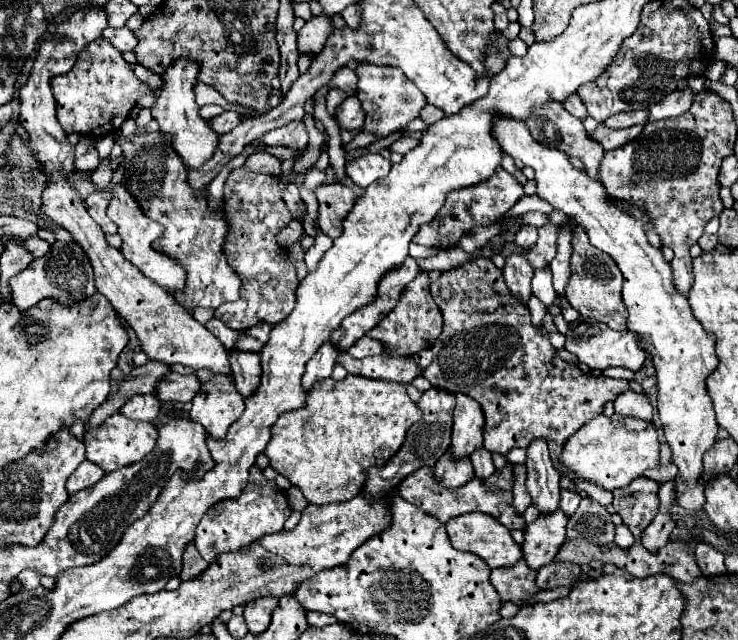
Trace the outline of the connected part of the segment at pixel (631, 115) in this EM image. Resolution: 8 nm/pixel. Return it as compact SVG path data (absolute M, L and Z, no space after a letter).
M638 110L638 112L622 112L618 116L610 116L604 124L608 128L628 128L634 124L646 124L648 112L646 110Z

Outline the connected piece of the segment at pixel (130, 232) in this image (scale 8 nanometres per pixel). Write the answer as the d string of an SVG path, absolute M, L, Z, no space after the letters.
M118 182L114 184L112 188L112 202L110 202L110 208L108 208L108 218L112 222L118 224L118 234L122 236L122 254L126 256L126 260L130 260L144 276L148 276L152 282L160 284L162 288L168 288L168 290L182 290L184 288L184 278L186 278L186 272L182 266L174 264L174 260L170 260L168 256L156 252L152 248L154 240L162 236L164 228L162 224L150 220L146 214L142 214L142 208L138 208L138 202L134 200L134 196L130 196L130 188L126 188L126 184Z

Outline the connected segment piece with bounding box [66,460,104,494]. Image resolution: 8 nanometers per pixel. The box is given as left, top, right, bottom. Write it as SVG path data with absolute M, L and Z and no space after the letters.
M84 460L82 462L82 468L78 468L78 472L74 472L74 476L70 476L70 480L66 484L66 490L70 494L74 494L78 490L84 490L88 486L94 486L102 476L104 476L102 468L98 468L94 464L90 464L88 460Z

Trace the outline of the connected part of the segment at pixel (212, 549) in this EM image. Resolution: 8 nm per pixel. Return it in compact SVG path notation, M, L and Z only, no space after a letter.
M252 478L246 484L246 488L242 490L242 494L234 500L222 500L218 504L214 504L214 508L210 508L210 512L206 512L206 516L200 520L198 528L196 528L196 538L194 544L198 548L198 552L202 554L202 558L206 562L212 562L214 558L218 558L224 552L236 552L238 548L244 548L246 544L272 534L272 532L280 532L284 528L286 518L290 516L290 506L284 498L284 494L280 492L280 488L262 478Z

